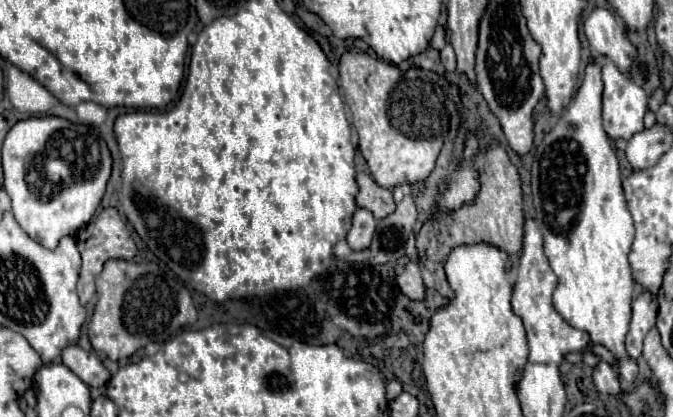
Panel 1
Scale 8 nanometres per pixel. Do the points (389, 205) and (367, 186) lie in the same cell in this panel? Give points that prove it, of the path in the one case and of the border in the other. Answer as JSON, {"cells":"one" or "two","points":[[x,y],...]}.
{"cells":"one","points":[[381,191]]}

